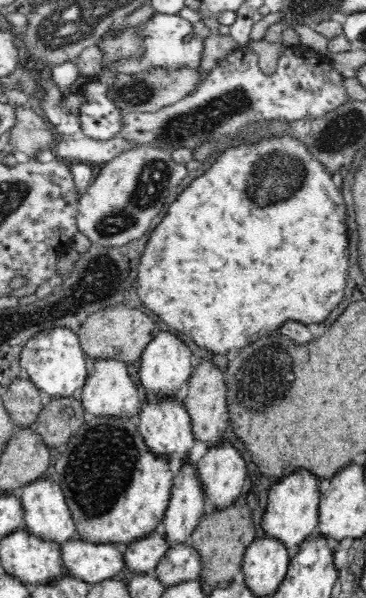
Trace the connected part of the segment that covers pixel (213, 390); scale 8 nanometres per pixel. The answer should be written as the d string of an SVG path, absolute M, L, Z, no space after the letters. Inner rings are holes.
M195 359L194 362L182 400L185 402L185 408L191 419L193 437L198 441L204 441L210 448L222 441L222 435L230 424L229 409L227 408L227 385L218 366L205 359Z

